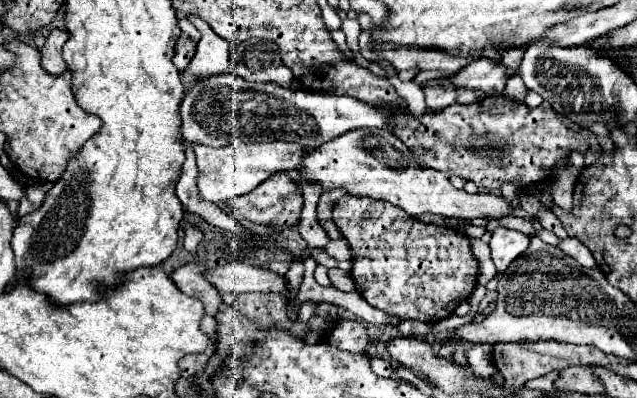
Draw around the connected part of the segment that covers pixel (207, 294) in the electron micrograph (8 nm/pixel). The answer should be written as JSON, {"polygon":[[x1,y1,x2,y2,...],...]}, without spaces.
{"polygon":[[189,263,189,265,183,265,177,271,173,271,171,279,181,293,199,299,203,303,203,309,207,315,215,315,219,311,221,297,219,297,219,291,205,281,203,271,205,271,203,265]]}

